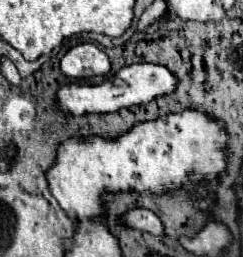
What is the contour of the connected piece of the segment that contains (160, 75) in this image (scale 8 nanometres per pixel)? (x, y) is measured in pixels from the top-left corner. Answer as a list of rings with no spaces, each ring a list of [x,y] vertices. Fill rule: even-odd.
[[[133,63],[127,65],[123,69],[119,69],[115,75],[105,77],[99,85],[87,85],[87,83],[67,83],[61,85],[55,93],[55,105],[59,111],[67,113],[67,115],[87,115],[87,113],[113,113],[119,111],[123,107],[131,107],[131,105],[143,105],[149,103],[157,97],[169,95],[177,89],[179,79],[173,71],[169,71],[165,65],[157,65],[157,63]]]

